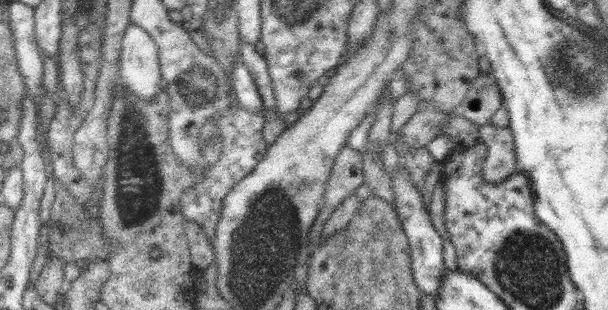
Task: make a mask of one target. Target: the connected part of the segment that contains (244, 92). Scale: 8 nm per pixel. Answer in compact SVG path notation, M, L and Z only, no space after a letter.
M242 54L235 60L235 69L233 70L232 80L235 88L235 97L239 104L250 114L262 113L263 100L261 94L241 57Z

